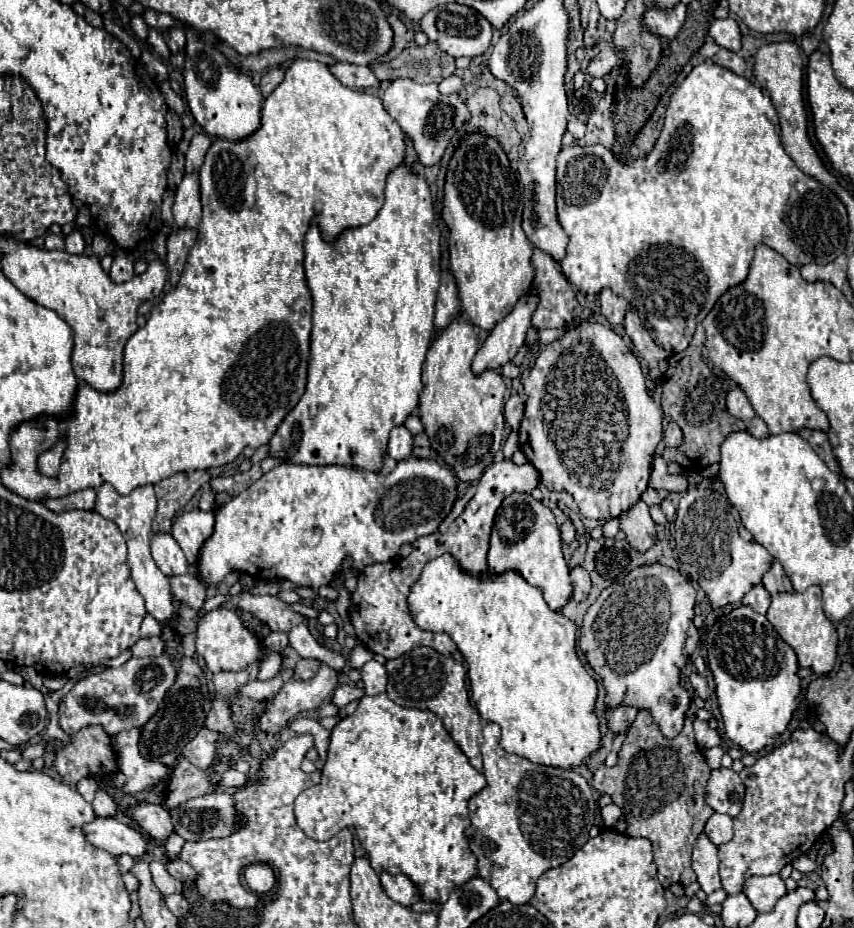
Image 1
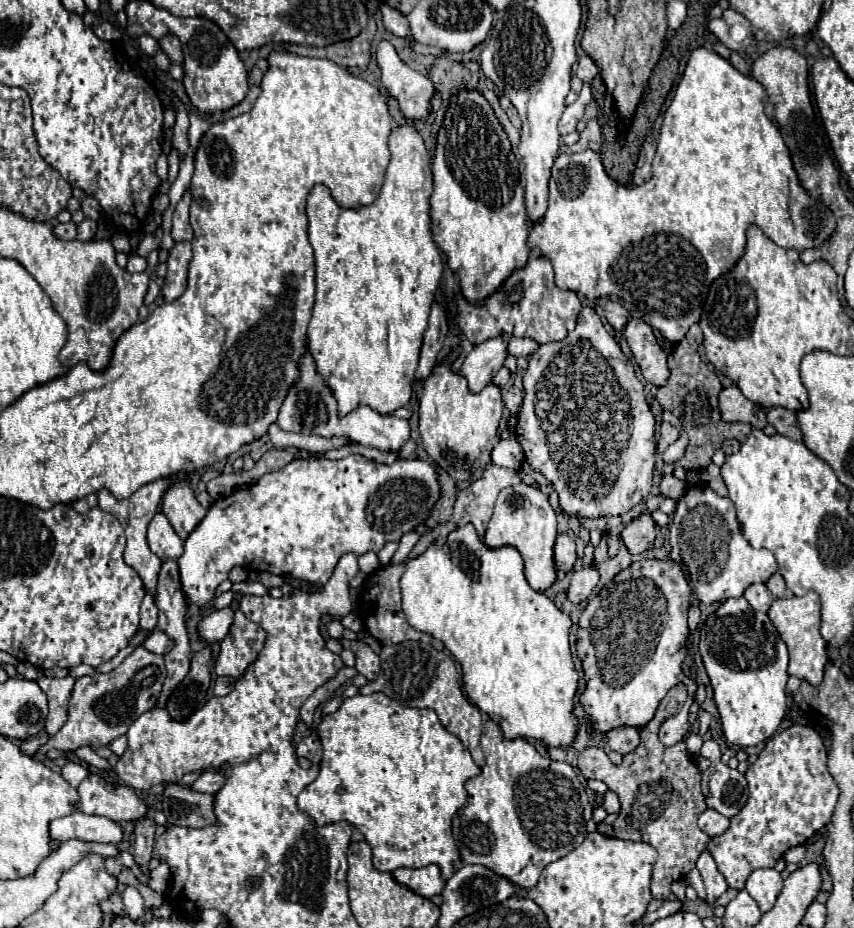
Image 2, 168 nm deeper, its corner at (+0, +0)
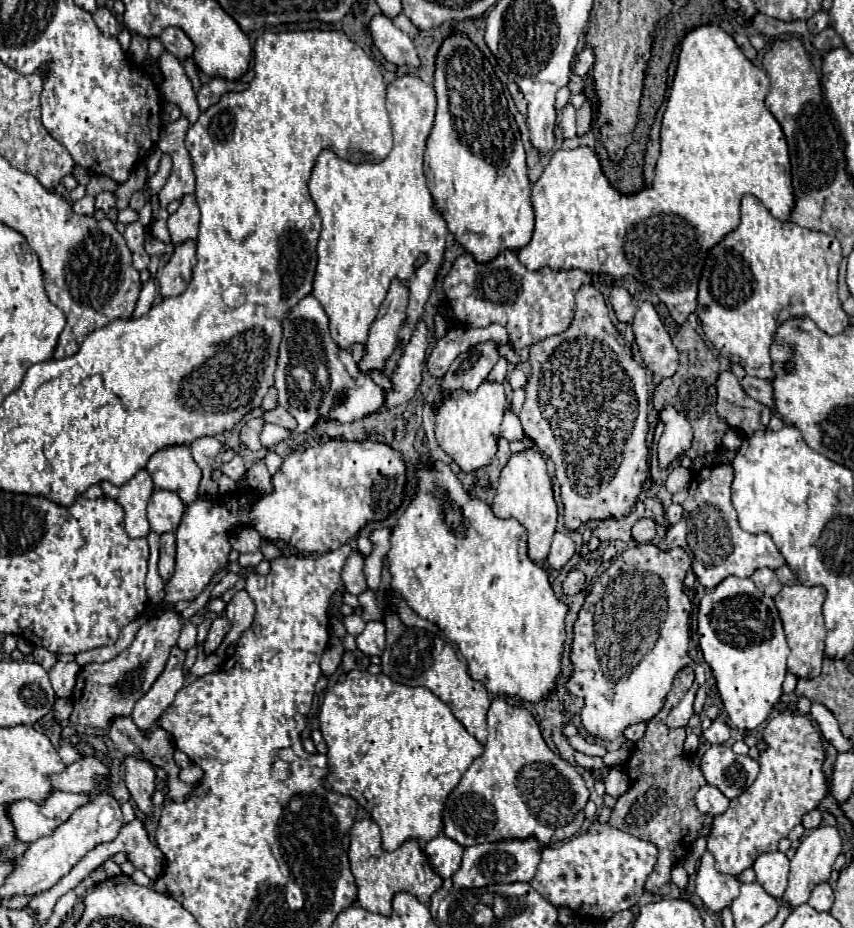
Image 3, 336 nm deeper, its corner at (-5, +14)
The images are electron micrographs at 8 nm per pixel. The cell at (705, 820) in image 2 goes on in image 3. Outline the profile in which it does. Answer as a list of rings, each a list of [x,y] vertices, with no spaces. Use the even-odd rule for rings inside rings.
[[[704,785],[704,787],[700,787],[698,789],[698,793],[696,793],[696,807],[702,811],[702,813],[706,813],[706,815],[720,815],[720,813],[724,813],[726,809],[728,809],[728,799],[724,797],[724,793],[720,793],[720,789],[716,789],[714,785]]]

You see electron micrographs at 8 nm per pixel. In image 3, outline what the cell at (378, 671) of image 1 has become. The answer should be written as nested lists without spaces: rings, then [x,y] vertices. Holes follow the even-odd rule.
[[[368,621],[366,629],[356,637],[358,649],[364,651],[366,655],[382,655],[384,651],[384,633],[386,627],[382,621]]]

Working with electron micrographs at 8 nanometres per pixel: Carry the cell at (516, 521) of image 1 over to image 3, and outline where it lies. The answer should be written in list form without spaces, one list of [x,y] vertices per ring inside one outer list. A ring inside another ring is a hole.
[[[524,449],[518,453],[512,453],[508,463],[504,465],[492,505],[496,517],[514,517],[518,519],[526,531],[528,531],[528,557],[532,561],[542,563],[550,551],[552,535],[556,529],[558,519],[558,507],[554,503],[552,495],[552,481],[546,471],[546,461],[536,449]]]

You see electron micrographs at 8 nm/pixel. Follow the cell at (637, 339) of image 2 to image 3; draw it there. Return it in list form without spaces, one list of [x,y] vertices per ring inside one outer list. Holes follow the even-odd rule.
[[[644,301],[634,315],[634,337],[646,367],[658,377],[672,377],[678,369],[678,351],[670,341],[652,303]]]

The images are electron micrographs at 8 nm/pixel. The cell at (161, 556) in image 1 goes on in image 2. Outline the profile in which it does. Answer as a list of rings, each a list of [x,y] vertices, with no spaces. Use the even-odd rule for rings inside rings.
[[[157,513],[147,531],[149,549],[163,561],[163,559],[179,559],[183,555],[183,541],[173,531],[171,523],[163,513]]]

